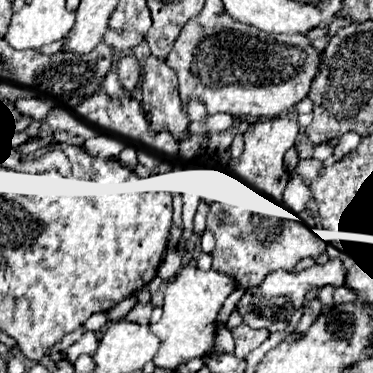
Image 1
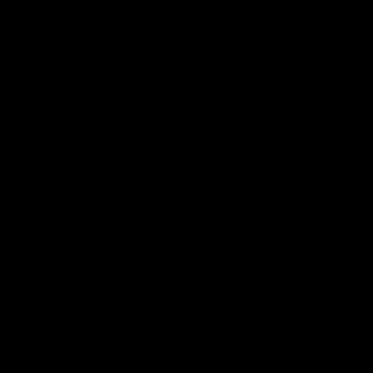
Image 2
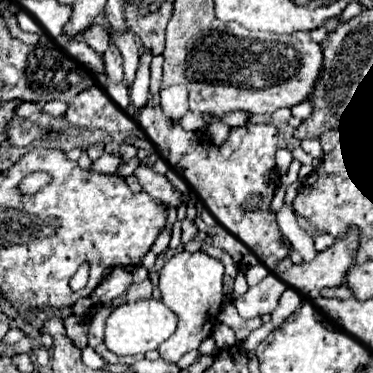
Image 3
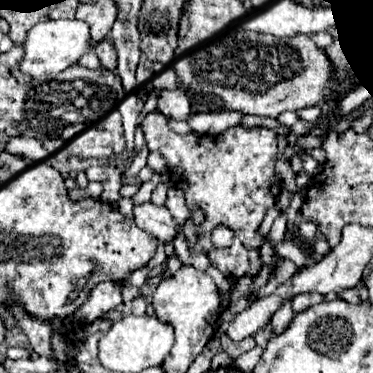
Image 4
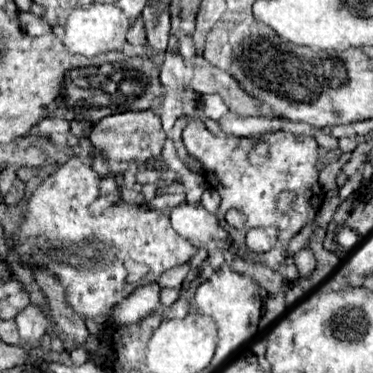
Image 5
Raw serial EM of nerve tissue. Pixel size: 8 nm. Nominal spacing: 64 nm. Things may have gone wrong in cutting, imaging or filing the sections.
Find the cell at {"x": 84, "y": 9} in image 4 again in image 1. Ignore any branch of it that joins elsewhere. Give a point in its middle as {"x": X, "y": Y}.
{"x": 93, "y": 14}

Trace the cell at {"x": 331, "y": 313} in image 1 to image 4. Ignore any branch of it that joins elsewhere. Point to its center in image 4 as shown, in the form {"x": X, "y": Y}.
{"x": 314, "y": 372}

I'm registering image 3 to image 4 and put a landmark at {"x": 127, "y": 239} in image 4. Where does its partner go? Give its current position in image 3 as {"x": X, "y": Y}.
{"x": 137, "y": 215}

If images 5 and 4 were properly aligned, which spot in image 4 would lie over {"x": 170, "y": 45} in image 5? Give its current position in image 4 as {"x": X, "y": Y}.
{"x": 142, "y": 61}

